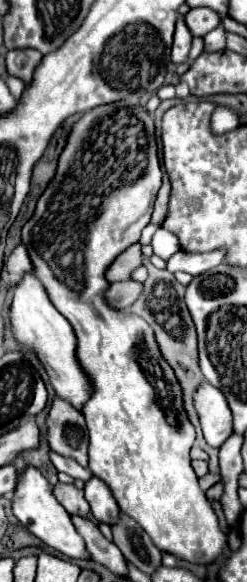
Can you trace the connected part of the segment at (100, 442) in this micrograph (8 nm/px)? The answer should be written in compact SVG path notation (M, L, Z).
M123 104L101 106L101 114L107 116L91 116L91 112L85 112L73 126L59 158L57 174L39 198L35 214L23 226L21 238L29 246L37 278L45 286L53 306L73 324L79 362L95 384L95 394L83 408L89 428L89 470L109 486L119 510L149 532L161 552L207 566L225 552L227 534L219 528L217 516L191 468L189 450L195 442L195 428L183 410L179 382L169 364L161 358L151 326L135 314L121 314L109 308L103 300L103 292L109 288L105 280L107 266L125 248L139 242L141 230L151 220L153 202L161 188L163 174L157 158L153 118L137 106L123 108Z

